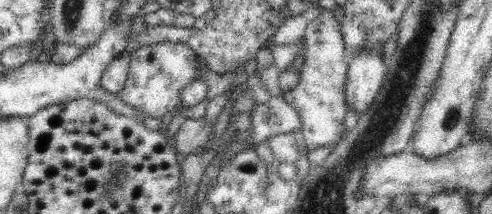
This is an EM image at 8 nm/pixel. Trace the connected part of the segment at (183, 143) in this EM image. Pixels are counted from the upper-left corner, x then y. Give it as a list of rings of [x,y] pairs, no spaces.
[[[205,117],[186,119],[172,140],[177,156],[191,154],[197,146],[205,148],[213,132]]]

